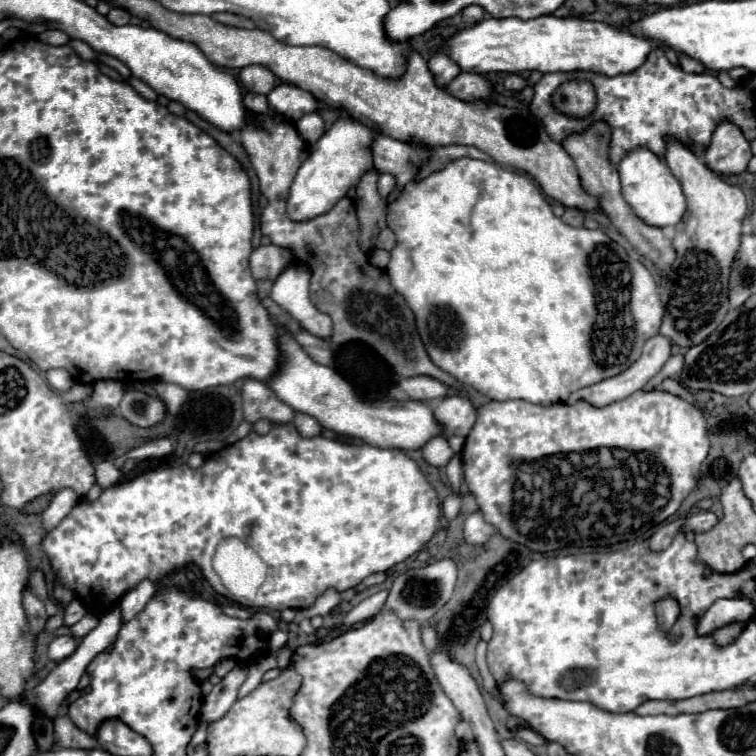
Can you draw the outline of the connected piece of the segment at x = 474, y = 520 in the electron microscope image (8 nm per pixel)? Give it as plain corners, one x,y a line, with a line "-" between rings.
475,511
475,513
471,513
465,519
465,541
467,543
471,543
471,545
483,545
493,533
495,533
493,525
489,525
483,519
481,511

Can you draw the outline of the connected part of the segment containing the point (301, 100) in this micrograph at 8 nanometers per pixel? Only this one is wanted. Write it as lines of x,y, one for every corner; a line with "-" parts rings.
281,83
275,89
271,89
267,93
267,101
273,111
281,113
293,123
299,121
305,113
311,113
317,109
315,97
291,83

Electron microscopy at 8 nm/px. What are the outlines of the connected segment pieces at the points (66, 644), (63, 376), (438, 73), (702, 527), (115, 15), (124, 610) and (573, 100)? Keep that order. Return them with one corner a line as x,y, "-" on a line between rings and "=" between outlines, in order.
59,635
49,643
49,659
53,661
63,661
77,649
77,639
71,635
=
49,369
47,373
47,381
55,391
67,391
69,389
69,373
67,369
=
445,53
431,55
431,59
429,59
429,71
433,73
437,85
441,85
441,87
445,87
449,81
453,81
461,73
459,65
453,63
=
699,511
699,513
687,517
687,523
685,523
683,531
693,531
693,533
709,531
717,521
719,519
717,519
717,515
713,511
=
113,7
113,9
107,13
107,19
109,19
113,25
127,25
127,23
129,23
129,13
127,13
125,9
=
141,581
137,585
137,589
129,591
127,595
121,597
119,601
119,609
121,609
121,621
127,623
131,621
137,613
141,613
141,609
145,609
145,605
149,603
149,599
155,593
155,585
151,581
=
567,81
557,87
553,93
553,109
561,109
561,113
569,113
569,117
587,117
597,103
597,95
593,93
593,85
589,81

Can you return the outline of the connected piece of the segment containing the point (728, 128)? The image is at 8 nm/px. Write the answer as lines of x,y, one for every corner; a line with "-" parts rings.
723,121
715,133
713,141
703,155
705,165
717,175
739,175
747,169
751,159
749,141
743,137
741,129
729,121

